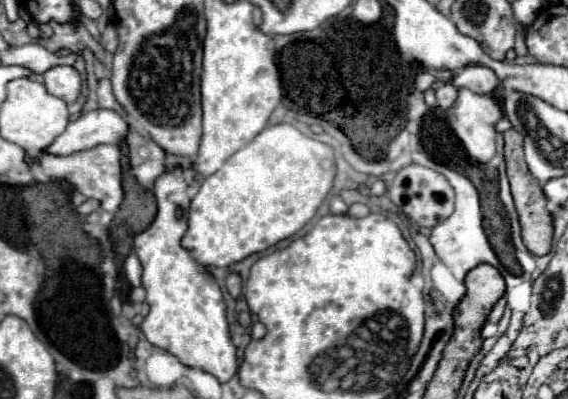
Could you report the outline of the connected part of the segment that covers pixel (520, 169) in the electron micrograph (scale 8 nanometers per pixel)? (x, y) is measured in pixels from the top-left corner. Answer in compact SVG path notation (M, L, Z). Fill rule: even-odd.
M514 128L504 132L504 158L506 158L506 172L512 188L512 198L516 204L516 212L520 218L520 230L522 230L522 242L534 256L544 256L550 252L552 246L552 216L546 208L546 196L542 192L540 182L530 174L526 162L524 162L524 150L522 150L522 134Z

